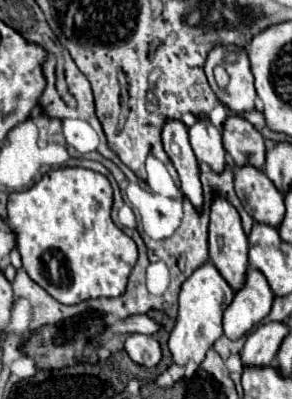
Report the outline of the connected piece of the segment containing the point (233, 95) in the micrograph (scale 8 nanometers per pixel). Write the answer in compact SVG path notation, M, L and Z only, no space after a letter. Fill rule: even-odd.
M216 45L214 49L210 49L210 53L206 57L204 73L210 81L210 87L216 93L216 97L226 107L230 107L230 111L240 115L244 111L254 109L256 89L254 89L254 77L250 73L246 49L240 49L236 45L232 45L232 49L226 49L224 45ZM216 65L222 65L230 77L230 81L224 89L218 87L218 83L214 79L214 67Z

